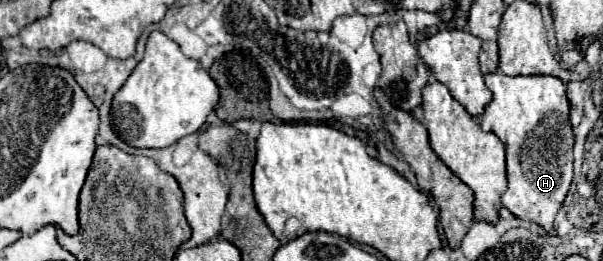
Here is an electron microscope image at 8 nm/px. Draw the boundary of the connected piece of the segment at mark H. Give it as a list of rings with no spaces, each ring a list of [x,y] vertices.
[[[500,71],[484,75],[484,83],[486,83],[486,87],[492,91],[492,101],[486,105],[486,109],[484,109],[482,117],[480,117],[480,127],[482,127],[484,131],[492,131],[494,135],[498,135],[498,137],[500,137],[500,141],[504,141],[504,145],[506,145],[508,191],[502,195],[502,205],[504,205],[510,213],[514,213],[518,219],[524,219],[524,221],[534,221],[534,223],[538,223],[542,229],[550,231],[550,229],[552,229],[552,223],[554,223],[554,217],[556,217],[556,213],[558,213],[558,209],[560,209],[560,205],[562,205],[562,201],[564,201],[564,197],[566,197],[566,193],[568,193],[568,187],[570,187],[570,183],[572,183],[573,180],[574,133],[572,131],[572,127],[570,127],[570,123],[566,123],[566,119],[568,119],[566,83],[564,83],[564,81],[560,81],[558,77],[550,77],[550,75],[544,75],[544,77],[542,77],[542,75],[530,75],[530,77],[522,77],[522,75],[518,75],[518,77],[510,77],[510,75],[502,75]]]

